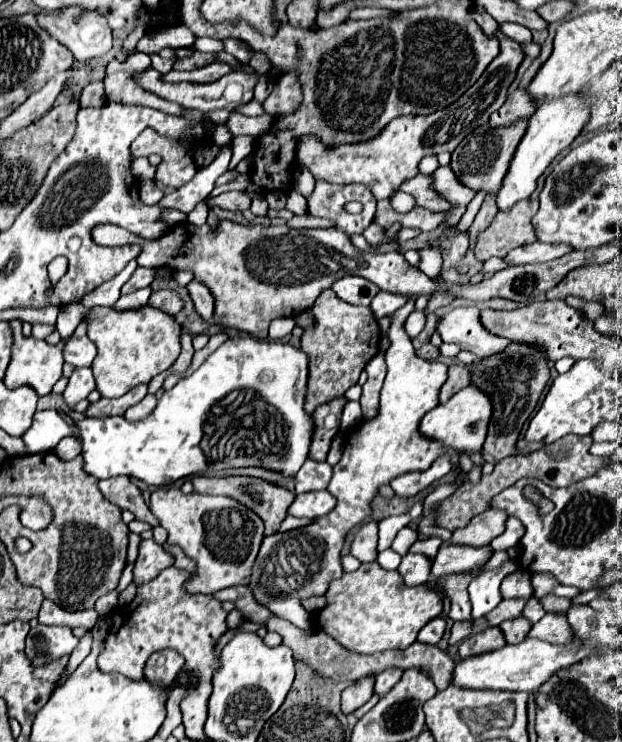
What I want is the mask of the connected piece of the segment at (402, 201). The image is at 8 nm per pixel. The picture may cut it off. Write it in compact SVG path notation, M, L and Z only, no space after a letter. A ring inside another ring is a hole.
M397 191L395 197L391 197L391 205L393 205L393 209L397 213L407 213L407 211L411 211L415 207L415 199L411 195L403 193L403 191Z

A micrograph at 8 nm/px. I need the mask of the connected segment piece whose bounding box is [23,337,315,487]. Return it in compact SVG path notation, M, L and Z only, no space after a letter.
M235 337L211 353L197 371L165 391L155 411L143 421L103 417L69 425L57 411L37 411L23 441L29 453L39 453L51 451L63 437L75 437L81 441L87 475L97 479L125 475L153 487L213 469L239 467L265 467L283 477L295 477L309 455L315 429L305 411L307 375L307 355L301 349L289 343Z

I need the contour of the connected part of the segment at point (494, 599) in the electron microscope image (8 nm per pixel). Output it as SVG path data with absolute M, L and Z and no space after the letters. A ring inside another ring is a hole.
M507 561L507 563L499 565L497 569L481 571L469 583L469 589L467 591L469 591L471 603L473 603L473 619L485 617L491 609L495 609L499 605L499 601L501 601L499 585L513 571L517 571L517 563L515 561Z

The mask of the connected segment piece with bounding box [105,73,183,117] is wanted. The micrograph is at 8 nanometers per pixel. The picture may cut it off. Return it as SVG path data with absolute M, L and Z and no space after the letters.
M127 73L107 75L105 77L105 93L107 93L107 97L111 101L131 103L131 105L143 105L143 107L151 107L151 109L157 109L157 111L163 111L163 113L175 115L175 117L183 115L183 107L179 103L165 101L165 99L161 99L161 97L145 91Z

